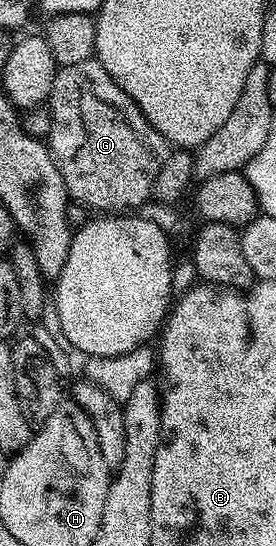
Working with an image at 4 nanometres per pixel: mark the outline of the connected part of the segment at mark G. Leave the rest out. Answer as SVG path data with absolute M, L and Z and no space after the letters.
M96 57L83 60L83 64L67 64L60 67L51 84L47 105L51 112L51 132L47 139L47 145L63 176L63 184L67 184L67 192L72 201L80 203L93 212L133 212L152 199L155 176L159 176L159 168L163 168L163 160L167 160L167 156L171 152L170 143L166 142L165 137L145 119L143 112L135 104L135 100L131 100L131 96L127 96L127 92L123 92L123 88L119 88L119 84L115 84L115 80L111 80L111 76L107 76L107 68L103 68L103 64L99 64Z

